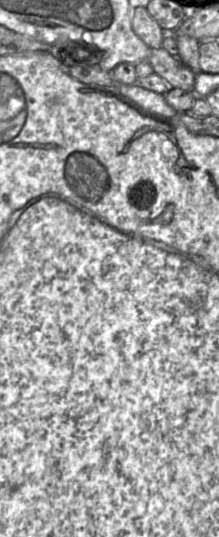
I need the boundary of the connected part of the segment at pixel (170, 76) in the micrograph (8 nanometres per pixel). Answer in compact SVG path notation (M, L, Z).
M161 48L151 49L148 63L155 74L160 76L170 88L193 91L196 74L185 66L179 58L173 57Z

